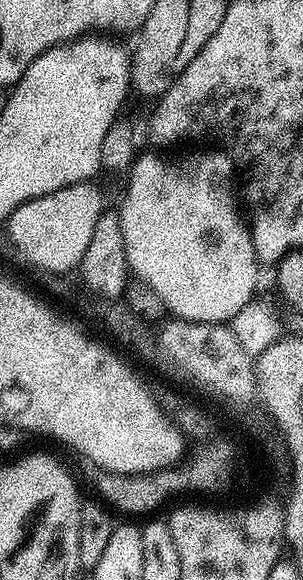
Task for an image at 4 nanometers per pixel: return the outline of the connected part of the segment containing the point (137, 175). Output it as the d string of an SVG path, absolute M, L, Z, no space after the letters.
M223 150L192 152L172 161L163 160L156 152L145 156L143 153L137 155L126 180L128 189L118 215L131 275L150 285L173 317L199 324L230 322L257 295L256 275L262 271L254 250L252 229L238 199L238 176L231 156Z

